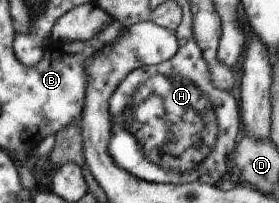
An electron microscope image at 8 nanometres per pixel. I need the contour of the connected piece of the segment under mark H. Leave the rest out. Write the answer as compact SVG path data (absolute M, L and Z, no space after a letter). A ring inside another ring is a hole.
M188 17L180 18L174 30L178 44L176 54L162 64L128 72L108 98L111 137L107 152L116 166L146 182L190 183L190 174L196 174L199 182L214 185L226 172L226 153L233 152L236 136L241 133L238 102L231 92L214 88L192 36L191 21L187 22ZM170 170L192 172L172 174Z

